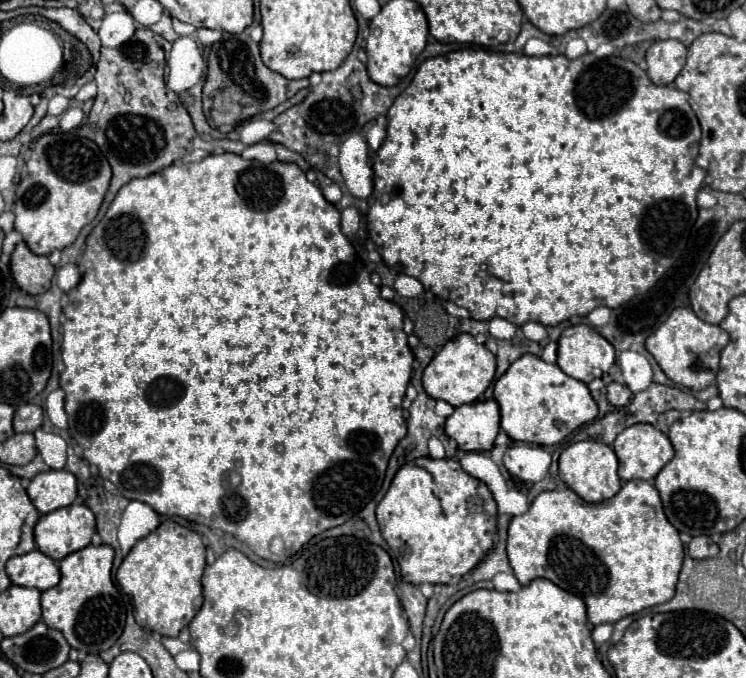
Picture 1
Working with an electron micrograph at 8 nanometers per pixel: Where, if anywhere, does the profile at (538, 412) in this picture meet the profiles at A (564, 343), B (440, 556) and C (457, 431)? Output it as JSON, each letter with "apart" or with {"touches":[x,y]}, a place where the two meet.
{"A":{"touches":[569,374]},"B":"apart","C":{"touches":[499,412]}}

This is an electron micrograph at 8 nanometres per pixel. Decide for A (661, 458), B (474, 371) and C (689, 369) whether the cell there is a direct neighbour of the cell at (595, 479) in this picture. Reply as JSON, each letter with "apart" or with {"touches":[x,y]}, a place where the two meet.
{"A":{"touches":[618,463]},"B":"apart","C":"apart"}

